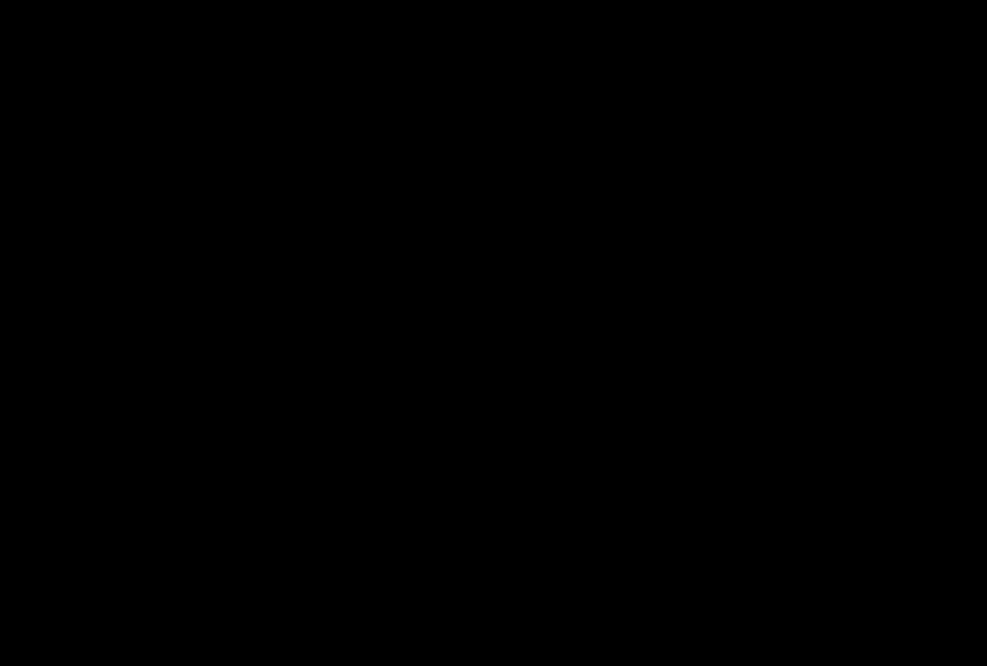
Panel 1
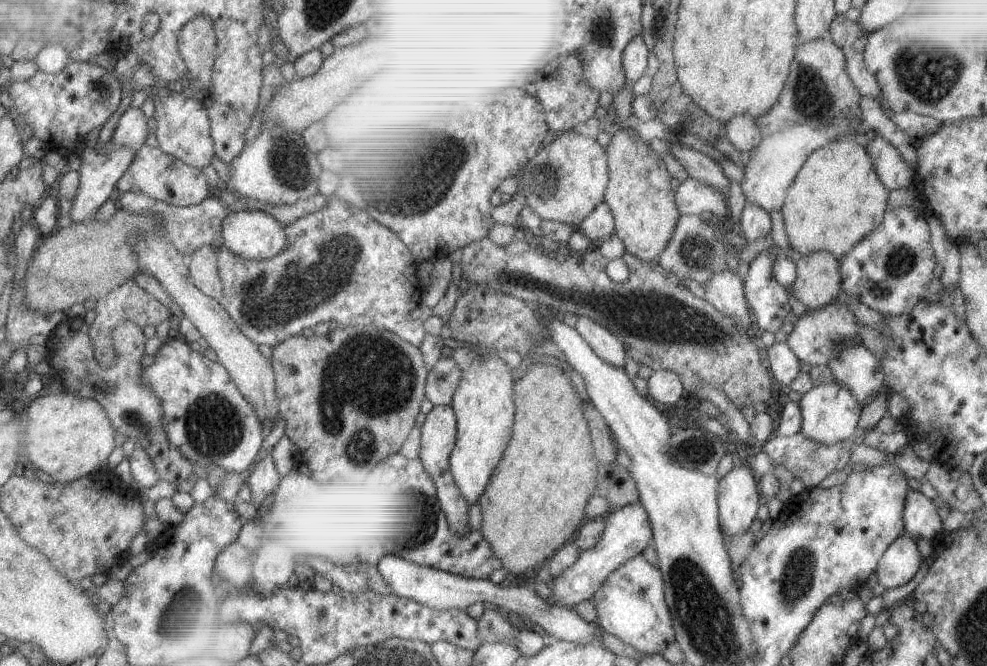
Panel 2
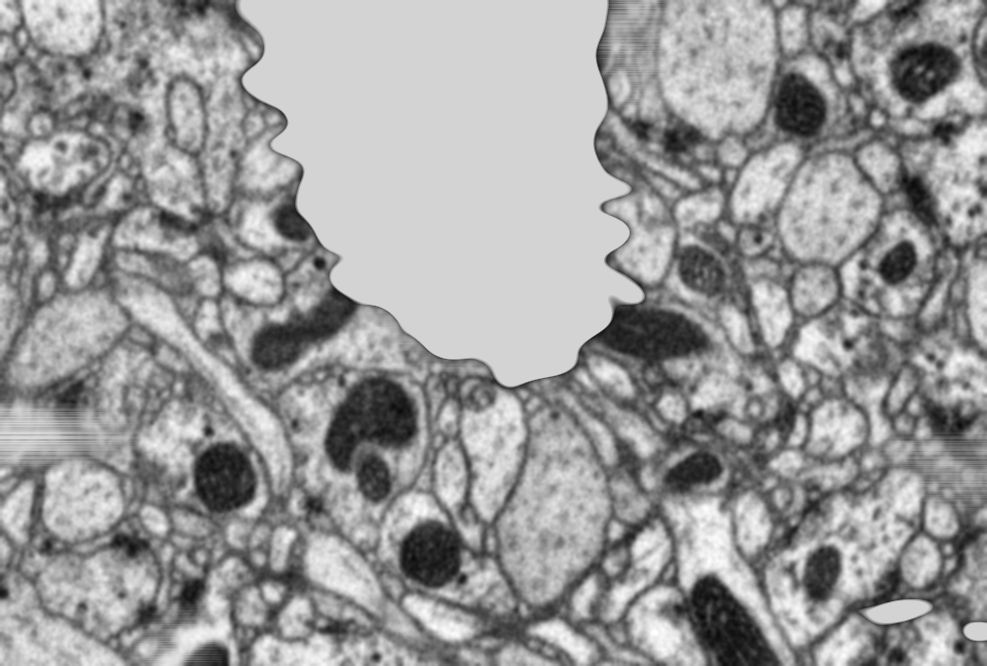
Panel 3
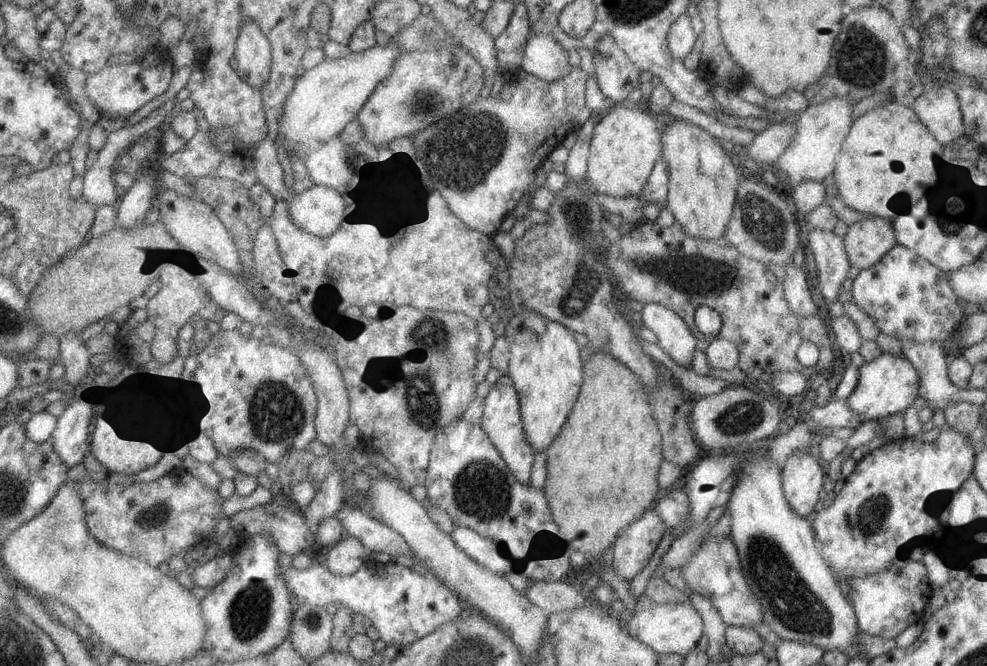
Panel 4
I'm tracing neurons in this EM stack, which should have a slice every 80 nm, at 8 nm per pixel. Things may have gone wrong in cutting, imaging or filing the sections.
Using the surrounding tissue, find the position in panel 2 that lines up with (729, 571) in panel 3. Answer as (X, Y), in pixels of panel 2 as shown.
(708, 555)

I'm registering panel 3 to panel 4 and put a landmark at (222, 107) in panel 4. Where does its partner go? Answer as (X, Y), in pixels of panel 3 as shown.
(161, 176)

